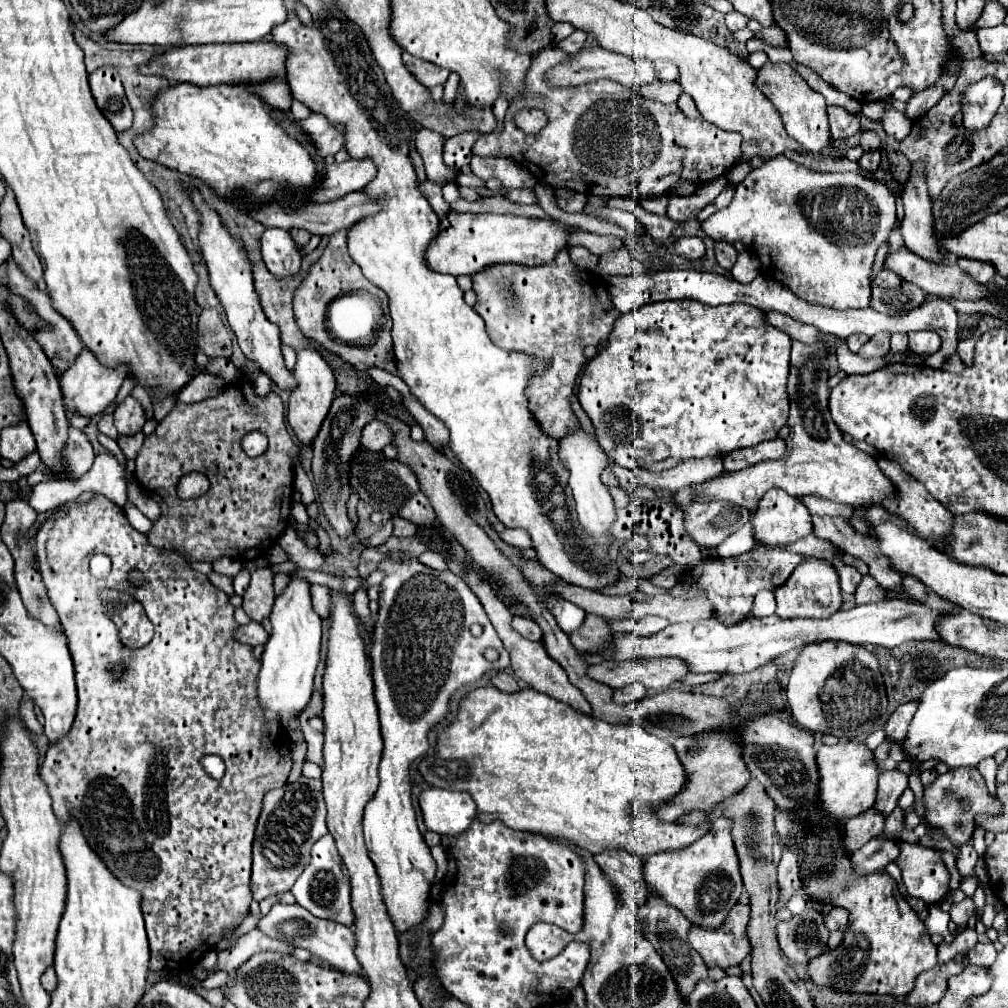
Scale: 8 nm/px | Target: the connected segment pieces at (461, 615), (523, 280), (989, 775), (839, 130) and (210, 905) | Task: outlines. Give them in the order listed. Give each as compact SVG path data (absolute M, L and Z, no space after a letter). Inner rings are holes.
M399 552L399 558L387 556L377 566L385 576L379 584L379 614L373 632L373 646L371 646L371 666L373 666L373 682L375 682L375 698L379 706L379 720L381 720L381 736L385 742L383 758L379 764L379 788L375 796L365 806L363 818L363 832L369 856L377 868L381 890L385 904L389 908L389 916L401 934L403 930L413 930L423 922L427 916L427 898L435 878L435 860L425 844L419 828L417 816L411 802L411 764L425 756L429 746L429 732L449 714L449 702L455 692L463 686L471 686L479 682L485 674L503 672L509 668L509 654L503 648L493 624L489 622L479 598L473 590L453 572L433 570L423 566L415 556L409 552ZM479 622L483 626L483 634L473 638L469 634L469 626ZM495 648L499 650L499 660L489 662L483 656L483 650Z
M561 250L555 260L547 266L535 266L527 270L527 266L489 266L483 270L483 274L475 274L473 278L473 290L477 294L475 310L481 314L487 326L487 334L499 348L505 350L523 350L527 354L539 354L541 358L547 358L551 366L547 368L547 374L539 374L535 382L531 382L529 398L531 398L531 412L535 412L535 418L539 418L539 424L547 434L555 436L557 440L565 438L567 434L575 432L579 428L579 418L575 416L571 408L571 396L575 390L577 376L587 362L583 356L585 346L595 344L601 346L607 342L615 320L621 316L621 312L613 306L607 290L607 304L601 302L597 294L597 278L591 272L581 272L573 266L569 260L567 250Z
M987 758L987 760L981 760L979 764L977 764L977 770L981 772L981 776L985 778L985 782L987 782L987 790L991 792L991 796L993 798L997 798L997 788L995 788L995 776L997 776L997 762L993 760L993 758Z
M827 108L829 114L829 128L831 128L831 138L833 140L843 140L859 132L859 122L853 114L849 114L843 108Z
M93 494L93 498L89 502L67 502L63 506L59 506L55 510L55 514L51 518L47 518L37 530L35 558L37 558L37 570L41 572L41 578L43 578L43 584L47 586L51 604L55 606L55 610L61 618L63 632L67 636L69 652L71 652L71 658L75 664L77 690L79 690L79 708L77 708L77 718L73 722L73 728L69 730L69 734L65 738L61 738L59 742L49 746L45 762L41 766L41 778L47 784L49 796L53 800L55 816L63 822L73 812L81 820L81 826L87 834L87 840L91 842L91 848L95 848L95 852L107 862L107 866L113 870L113 874L117 874L117 878L131 888L143 888L141 910L145 916L145 928L147 928L149 946L151 946L149 970L189 968L189 966L197 964L203 950L207 950L209 946L215 946L227 932L231 932L233 928L239 926L243 916L249 914L249 904L253 900L251 898L251 844L253 844L253 834L255 834L255 822L259 818L259 810L261 810L265 792L269 792L271 788L281 788L287 782L287 776L291 770L289 734L287 734L287 730L279 730L279 726L271 726L271 722L263 722L263 718L259 718L259 706L255 702L255 674L259 672L259 660L253 658L251 646L235 640L235 632L237 632L239 624L233 618L235 608L231 606L229 596L223 590L215 588L207 576L193 570L191 564L177 552L167 552L167 550L159 550L159 548L151 546L147 542L145 534L137 532L127 522L123 510L119 506L115 506L111 500L107 500L103 494ZM97 552L107 554L113 562L113 570L109 572L109 576L105 576L101 580L97 580L89 574L89 558ZM131 568L139 568L141 572L145 572L147 582L143 586L135 588L133 584L127 582L127 572ZM105 588L115 588L119 592L127 592L137 602L141 602L141 606L147 612L147 618L155 626L155 636L147 646L131 650L129 646L125 646L121 642L117 626L105 614L105 606L101 600L101 592ZM113 666L121 668L121 672L115 674L111 670ZM205 754L217 754L223 758L227 770L221 780L213 780L199 764L199 758Z

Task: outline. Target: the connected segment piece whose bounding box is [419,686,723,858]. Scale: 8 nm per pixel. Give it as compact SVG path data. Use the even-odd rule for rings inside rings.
M485 686L485 688L477 688L473 692L467 694L465 700L461 700L459 706L459 714L457 718L451 722L451 726L447 726L445 730L439 732L439 740L437 740L437 752L433 756L427 756L421 760L419 764L419 772L423 774L423 778L437 788L447 788L447 790L465 790L473 796L475 804L477 804L477 818L481 822L493 822L493 820L503 820L507 822L507 826L515 828L515 830L523 830L523 832L533 832L545 838L559 838L567 844L573 844L577 848L583 848L587 852L601 854L607 850L627 850L629 854L635 856L649 856L649 854L657 854L657 852L665 852L665 850L679 850L685 848L689 844L693 844L697 838L701 838L703 834L707 834L713 826L713 822L717 818L723 816L723 804L715 804L711 808L707 808L707 818L697 822L697 824L689 824L689 822L667 822L663 818L659 818L657 814L657 806L661 806L663 802L669 802L671 798L675 798L685 786L687 786L687 772L681 766L673 744L669 744L667 740L661 740L657 736L647 734L643 728L639 728L637 724L607 724L599 718L587 716L577 712L575 708L571 708L569 704L563 704L547 694L541 694L533 688L525 688L519 690L515 694L507 694L497 690L495 686Z

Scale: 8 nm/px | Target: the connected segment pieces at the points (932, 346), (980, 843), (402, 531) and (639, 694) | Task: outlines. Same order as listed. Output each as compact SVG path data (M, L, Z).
M911 332L909 350L921 356L931 356L941 348L941 338L935 332Z
M976 827L973 837L971 839L971 842L973 842L972 845L980 858L984 856L987 849L985 840L984 840L985 833L986 833L986 830L984 828Z
M395 518L395 526L393 526L393 534L395 536L415 536L419 532L419 526L415 522L409 522L405 518Z
M631 684L631 686L625 686L625 688L615 690L613 700L615 700L617 704L629 704L629 702L641 700L645 694L647 694L647 688L645 688L643 684Z

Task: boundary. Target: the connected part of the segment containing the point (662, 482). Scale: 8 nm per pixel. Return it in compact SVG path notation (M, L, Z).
M707 456L701 460L681 460L673 470L667 472L647 472L639 468L637 472L627 470L619 464L613 466L613 474L619 478L621 486L633 490L635 484L649 486L649 488L669 488L669 490L681 490L687 486L703 484L709 478L715 478L715 474L723 474L723 464L715 456Z

